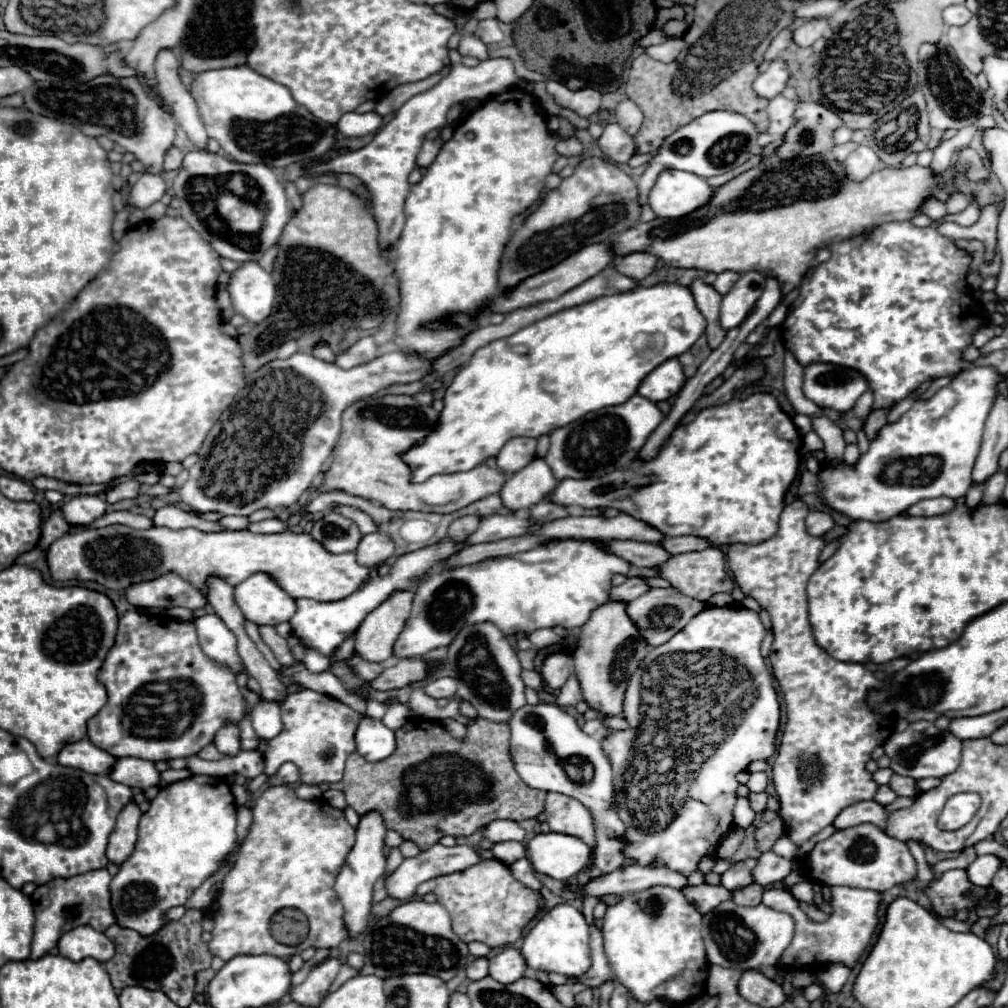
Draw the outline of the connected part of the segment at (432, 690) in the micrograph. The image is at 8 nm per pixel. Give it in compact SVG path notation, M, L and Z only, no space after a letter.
M438 677L438 679L432 679L430 683L426 683L424 687L424 693L434 697L434 699L440 699L440 697L456 697L456 681L452 677Z

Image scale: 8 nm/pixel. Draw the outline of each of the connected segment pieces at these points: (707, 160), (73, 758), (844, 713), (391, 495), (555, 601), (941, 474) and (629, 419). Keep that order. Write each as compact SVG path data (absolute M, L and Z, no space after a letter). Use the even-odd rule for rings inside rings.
M710 111L696 117L692 123L680 127L678 131L674 131L670 137L664 139L660 153L648 163L648 169L644 171L644 175L640 175L638 179L640 205L646 203L648 191L652 189L656 177L666 169L690 171L690 173L696 173L698 177L708 179L708 177L722 175L726 171L740 167L756 151L758 135L760 131L756 131L756 125L746 115L740 115L736 111Z
M82 739L78 743L66 745L56 759L60 765L76 767L80 771L88 771L96 775L108 775L112 763L116 763L114 755L108 755L104 749L96 747L90 739Z
M800 499L786 505L780 515L778 533L758 545L734 543L728 551L728 567L734 573L734 579L744 595L754 597L762 609L770 613L774 627L774 645L770 651L770 663L774 669L774 677L778 679L786 709L788 721L784 727L782 743L778 747L778 755L774 759L774 785L776 795L780 799L780 815L786 823L786 835L802 845L812 835L820 833L824 827L832 825L834 817L860 801L872 799L878 791L878 785L872 781L872 775L866 771L866 763L870 761L872 751L882 745L894 731L894 717L876 715L866 707L866 693L872 687L882 687L882 683L862 665L862 663L844 663L836 661L828 651L824 651L814 635L808 621L808 601L806 601L806 583L812 573L820 567L820 553L824 549L822 537L812 537L806 531L804 519L808 515L808 505Z
M386 395L380 399L362 399L348 407L342 415L344 431L338 447L332 453L328 471L324 473L322 489L318 491L346 491L396 511L426 511L426 513L454 513L478 499L494 495L508 481L508 475L500 469L492 469L486 463L464 473L434 475L424 483L410 483L412 471L400 459L408 447L424 443L424 439L436 427L440 413L432 405L420 405L406 395Z
M562 539L536 547L532 551L524 551L518 557L492 557L474 565L430 571L428 577L414 591L412 613L404 625L404 631L394 643L394 655L424 657L432 649L448 647L448 643L456 639L456 631L460 631L460 627L466 627L468 623L490 621L496 627L500 627L504 635L532 633L540 627L564 627L564 629L582 627L590 619L590 613L608 601L608 593L612 589L612 577L618 573L626 575L628 569L630 569L628 561L600 549L594 541Z
M972 367L942 387L930 401L916 401L898 423L886 425L880 431L878 439L870 443L868 453L864 453L856 465L822 467L818 481L824 485L824 503L852 519L888 521L922 499L964 497L972 483L970 471L1000 381L1002 373L998 369ZM896 463L906 465L906 471L896 471L896 483L890 485L884 473Z
M642 395L630 397L626 403L616 407L604 407L600 411L588 413L586 417L552 431L550 449L546 453L546 463L550 465L556 481L562 479L584 479L584 477L600 477L608 471L616 471L632 463L638 457L642 445L650 437L650 433L662 423L660 409Z

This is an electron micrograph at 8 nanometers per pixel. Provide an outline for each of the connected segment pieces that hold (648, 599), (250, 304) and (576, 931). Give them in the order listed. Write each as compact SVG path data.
M666 587L666 589L648 589L644 595L640 595L638 599L634 599L632 603L626 605L628 617L632 619L632 623L636 623L636 629L640 631L640 635L644 635L646 643L652 647L658 647L662 643L666 643L670 637L674 637L680 629L686 627L686 623L698 615L706 605L702 601L696 601L680 591L676 591L674 587Z
M248 261L236 269L226 289L232 297L234 311L246 317L250 323L260 323L270 315L276 297L276 285L272 275L256 261Z
M558 905L546 911L536 925L528 931L522 943L522 955L526 965L546 973L562 973L566 977L580 977L590 967L590 947L588 947L588 923L580 911L572 905Z

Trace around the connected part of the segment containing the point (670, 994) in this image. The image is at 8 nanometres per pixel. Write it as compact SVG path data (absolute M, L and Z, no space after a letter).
M650 887L642 893L626 895L618 905L608 907L602 933L604 953L614 977L640 1003L664 999L670 1007L688 1003L706 993L708 961L700 935L702 915L672 887Z

